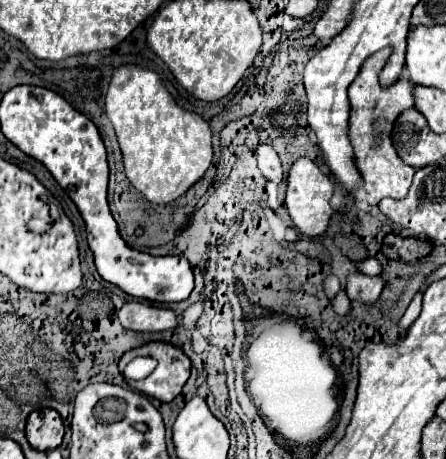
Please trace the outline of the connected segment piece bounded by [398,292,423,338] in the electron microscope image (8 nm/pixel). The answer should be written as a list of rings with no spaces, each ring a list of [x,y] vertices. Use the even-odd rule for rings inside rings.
[[[418,292],[409,304],[406,312],[398,323],[400,338],[406,335],[406,330],[412,325],[414,320],[419,316],[422,309],[423,293]]]

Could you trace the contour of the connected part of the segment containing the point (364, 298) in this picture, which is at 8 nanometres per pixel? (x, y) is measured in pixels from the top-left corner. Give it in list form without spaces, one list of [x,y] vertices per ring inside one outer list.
[[[354,272],[346,280],[344,292],[350,300],[358,300],[362,304],[374,304],[384,288],[384,282],[380,276],[366,276],[360,272]]]

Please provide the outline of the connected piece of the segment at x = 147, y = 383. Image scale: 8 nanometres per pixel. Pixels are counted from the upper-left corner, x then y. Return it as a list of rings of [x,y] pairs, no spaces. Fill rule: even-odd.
[[[152,342],[148,346],[142,346],[140,350],[130,350],[128,354],[124,354],[124,358],[120,358],[118,368],[124,370],[124,366],[134,360],[136,356],[152,356],[158,360],[156,370],[146,376],[144,380],[138,382],[128,382],[132,388],[140,390],[142,394],[156,398],[160,402],[170,402],[174,400],[182,386],[186,384],[188,376],[190,376],[190,360],[188,356],[166,342]]]

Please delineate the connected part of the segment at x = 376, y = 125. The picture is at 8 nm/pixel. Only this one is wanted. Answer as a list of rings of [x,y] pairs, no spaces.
[[[384,48],[376,54],[372,54],[362,64],[356,80],[348,88],[348,98],[350,98],[350,106],[352,106],[350,122],[348,122],[348,138],[354,148],[356,168],[362,176],[362,186],[352,190],[350,194],[356,200],[366,200],[372,206],[376,206],[382,198],[394,198],[394,200],[404,198],[408,194],[408,188],[410,188],[412,176],[414,176],[414,168],[400,160],[400,156],[396,154],[392,140],[390,140],[390,130],[392,130],[398,114],[408,108],[414,108],[414,94],[412,94],[414,84],[410,82],[410,78],[406,74],[402,74],[392,86],[388,86],[388,88],[380,86],[378,76],[380,76],[384,64],[388,62],[390,54],[392,54],[390,48]]]

